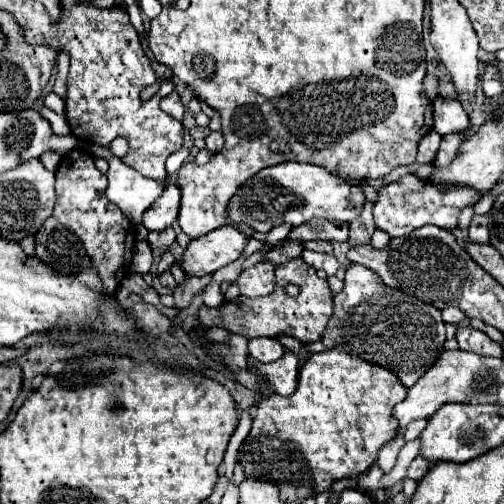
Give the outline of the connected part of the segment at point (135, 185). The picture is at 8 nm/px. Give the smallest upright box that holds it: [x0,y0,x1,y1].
[77,140,166,225]

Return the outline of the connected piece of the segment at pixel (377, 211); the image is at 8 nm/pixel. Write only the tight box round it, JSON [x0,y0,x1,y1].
[374,173,480,237]

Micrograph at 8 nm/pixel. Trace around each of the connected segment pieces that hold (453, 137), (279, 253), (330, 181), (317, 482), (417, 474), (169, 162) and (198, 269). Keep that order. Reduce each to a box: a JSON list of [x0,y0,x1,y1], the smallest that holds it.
[[434,131,466,169],[262,241,302,265],[228,161,366,233],[238,349,406,503],[408,455,430,481],[166,148,190,175],[184,225,248,275]]

